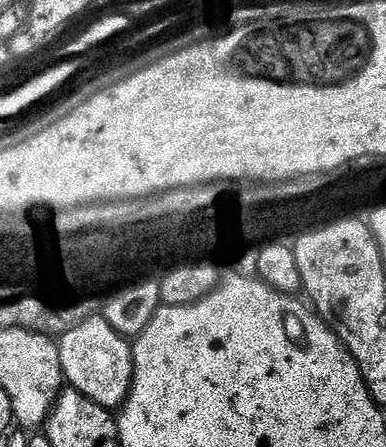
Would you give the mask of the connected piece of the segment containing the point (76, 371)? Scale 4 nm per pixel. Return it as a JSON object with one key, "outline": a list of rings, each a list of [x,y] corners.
{"outline":[[[91,315],[79,322],[58,340],[65,381],[98,406],[119,409],[132,389],[132,344],[124,341],[127,339],[103,315]]]}

